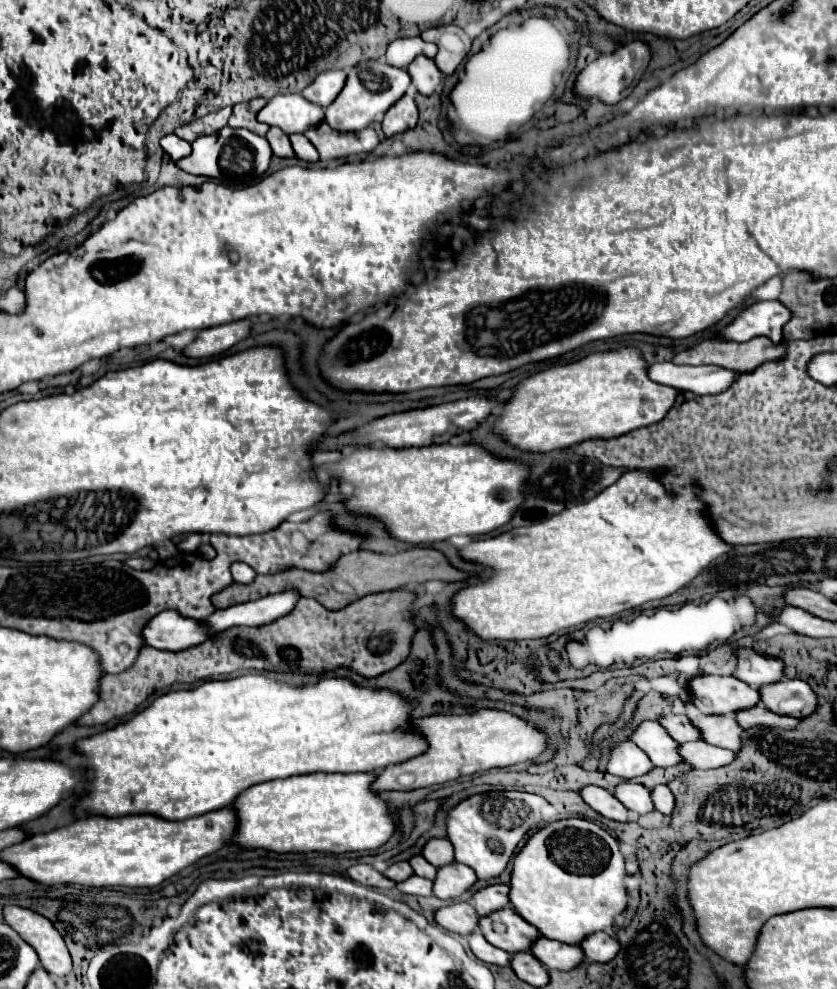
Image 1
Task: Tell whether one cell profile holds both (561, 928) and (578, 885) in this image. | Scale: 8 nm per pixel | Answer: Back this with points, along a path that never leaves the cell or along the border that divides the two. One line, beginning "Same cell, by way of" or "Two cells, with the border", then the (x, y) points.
Same cell, by way of (566, 898)

